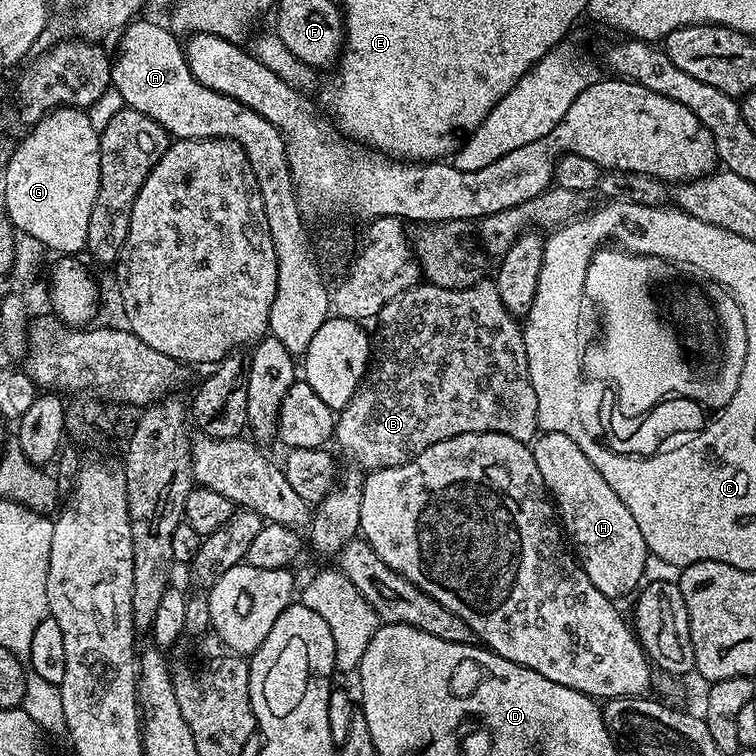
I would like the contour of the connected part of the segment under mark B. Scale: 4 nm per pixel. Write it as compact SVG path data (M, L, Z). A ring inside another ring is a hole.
M485 278L469 288L443 288L427 282L421 282L415 288L398 294L386 306L382 306L376 324L376 336L372 340L372 354L368 361L368 371L365 372L360 389L350 398L344 408L339 409L336 417L336 431L334 444L337 444L346 455L352 459L351 463L361 470L377 472L383 468L402 466L410 462L422 450L434 446L434 442L442 442L446 438L454 438L458 434L471 432L497 432L506 434L515 440L531 441L538 432L538 398L534 394L534 386L530 382L528 373L528 359L524 345L524 329L521 321L502 306L502 298L498 298L498 290L491 279Z

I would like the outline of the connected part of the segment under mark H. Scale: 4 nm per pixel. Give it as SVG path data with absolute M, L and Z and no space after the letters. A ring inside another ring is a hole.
M541 431L531 441L530 447L534 462L538 462L538 474L542 474L542 482L548 487L556 515L567 539L574 545L586 578L590 578L602 594L613 598L631 597L641 587L646 558L650 553L642 538L642 530L638 530L638 522L634 522L622 498L610 490L610 482L594 470L594 462L582 454L574 438Z

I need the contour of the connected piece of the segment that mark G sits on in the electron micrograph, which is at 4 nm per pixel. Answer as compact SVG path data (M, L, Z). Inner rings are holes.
M60 107L51 110L29 129L31 130L20 142L13 147L11 158L8 160L7 166L2 170L2 176L4 176L4 186L2 192L4 194L4 200L2 200L3 207L6 208L8 217L10 217L13 227L21 235L36 238L42 243L45 249L56 251L56 254L64 256L72 256L78 254L87 247L88 234L89 234L89 222L91 211L94 208L94 200L98 194L98 182L101 181L101 146L100 146L100 134L94 130L94 126L90 123L90 118L87 111L74 107Z

